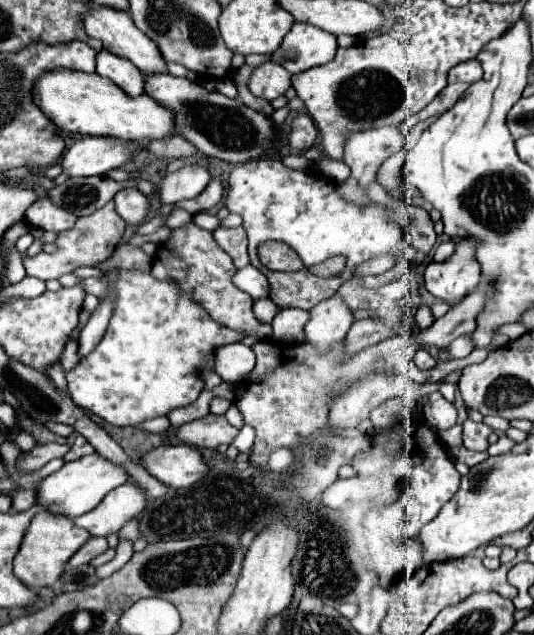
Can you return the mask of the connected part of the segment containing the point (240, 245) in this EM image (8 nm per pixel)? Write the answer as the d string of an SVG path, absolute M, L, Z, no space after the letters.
M219 227L219 229L213 231L213 237L217 239L219 247L229 253L229 257L233 259L233 263L235 263L237 269L249 265L247 235L245 235L245 229L243 227L235 227L235 229Z

